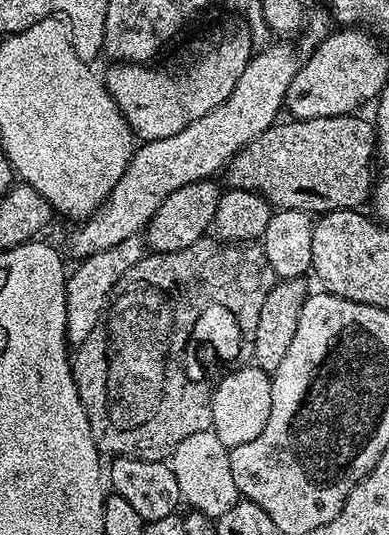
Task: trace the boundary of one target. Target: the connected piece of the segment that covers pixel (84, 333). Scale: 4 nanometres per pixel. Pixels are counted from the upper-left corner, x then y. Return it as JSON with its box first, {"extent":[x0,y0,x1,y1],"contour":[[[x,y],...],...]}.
{"extent":[66,236,143,347],"contour":[[[136,236],[124,239],[124,243],[116,243],[116,247],[108,247],[108,251],[83,257],[77,262],[78,270],[75,273],[73,270],[66,279],[66,339],[71,346],[77,347],[84,343],[84,339],[88,339],[88,335],[92,335],[92,327],[96,327],[102,317],[113,294],[114,285],[143,256],[143,238]]]}

